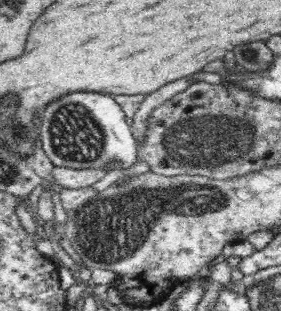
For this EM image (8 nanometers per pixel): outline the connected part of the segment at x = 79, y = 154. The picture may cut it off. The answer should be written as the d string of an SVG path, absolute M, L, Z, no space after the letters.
M71 92L61 96L59 100L51 102L41 112L41 142L43 150L49 157L53 166L67 167L77 170L87 170L87 168L102 168L108 172L115 169L129 169L138 164L137 144L127 120L125 113L113 96L101 92Z

